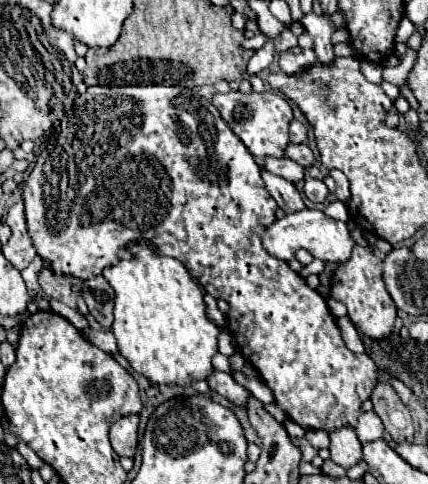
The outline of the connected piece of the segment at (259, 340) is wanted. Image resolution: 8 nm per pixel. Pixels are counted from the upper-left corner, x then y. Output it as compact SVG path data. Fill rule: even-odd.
M90 86L86 94L78 96L74 100L74 106L70 112L66 112L66 118L62 120L62 130L50 142L48 146L36 160L36 166L30 174L30 178L24 184L24 206L26 206L26 222L28 222L28 232L32 236L36 252L52 262L52 272L64 274L64 276L78 276L78 278L94 278L98 276L106 266L114 266L122 258L132 258L132 254L126 250L128 244L138 242L138 240L148 240L156 254L160 256L172 256L180 260L190 276L214 298L222 298L230 304L230 310L226 314L228 318L228 330L236 338L236 348L242 352L244 360L250 362L262 382L270 388L274 394L274 402L278 408L286 412L286 416L300 424L302 428L310 430L324 430L326 434L332 434L334 430L340 430L344 426L354 428L358 416L362 414L362 402L370 398L376 380L378 380L378 368L374 368L374 362L368 354L354 354L352 350L346 348L340 328L330 314L326 300L312 290L306 280L290 270L290 266L284 260L278 260L270 256L260 242L262 232L276 220L276 200L270 196L270 192L264 186L264 180L260 176L262 168L254 160L254 156L248 152L248 148L242 144L242 140L226 126L226 122L220 118L218 110L214 104L198 94L194 94L190 88L184 86Z

